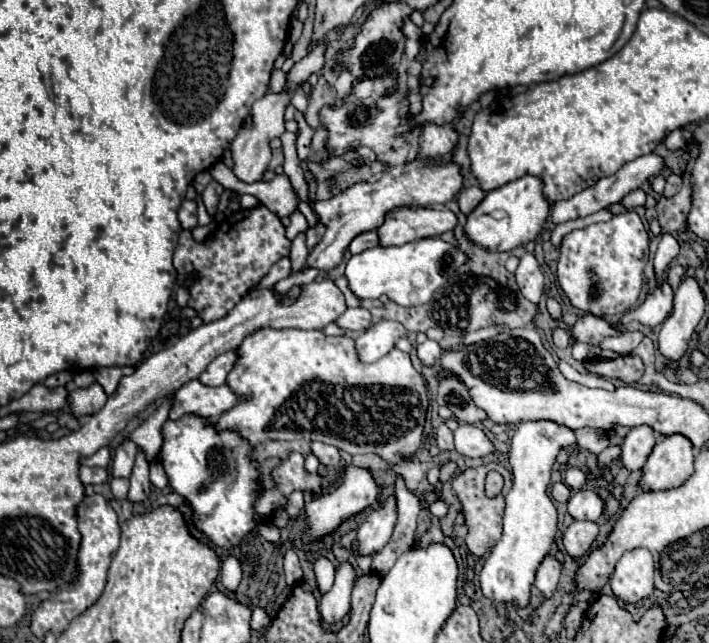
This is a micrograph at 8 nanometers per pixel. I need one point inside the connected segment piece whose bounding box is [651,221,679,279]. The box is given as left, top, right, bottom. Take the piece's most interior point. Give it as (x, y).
(668, 247)

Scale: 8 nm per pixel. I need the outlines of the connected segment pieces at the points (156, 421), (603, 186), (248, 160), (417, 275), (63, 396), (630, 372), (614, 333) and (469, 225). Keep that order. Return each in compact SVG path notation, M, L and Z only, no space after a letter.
M165 399L159 409L143 423L139 429L127 435L127 439L133 439L141 449L145 449L149 461L155 461L159 455L159 449L163 445L163 425L167 421L167 413L171 407L171 399Z
M655 153L643 155L643 157L639 157L639 159L631 161L631 163L625 163L615 175L603 177L601 181L597 181L595 187L585 189L585 191L577 193L575 197L567 199L567 201L555 203L553 209L551 209L551 221L553 221L555 225L559 225L559 223L565 223L565 221L583 219L583 217L587 217L587 215L591 215L591 213L597 213L597 211L601 211L601 209L607 209L607 207L619 203L627 193L631 193L631 191L635 191L637 187L641 187L649 177L657 175L661 169L663 169L663 159L661 159L659 155L655 155Z
M267 93L263 99L255 101L253 105L253 123L251 127L245 127L237 133L237 137L233 139L231 143L231 155L233 155L233 171L235 175L243 181L243 183L255 183L261 179L263 171L267 169L271 157L271 139L275 137L281 137L285 133L285 127L283 127L283 113L285 113L285 107L289 105L289 93L281 93L281 95L275 95L275 93Z
M427 237L401 247L371 247L363 253L351 255L345 265L345 277L349 289L361 301L387 295L403 307L413 307L427 303L431 295L447 281L449 273L453 273L463 261L465 255L453 243L445 243L439 237Z
M43 383L33 385L21 399L9 403L9 411L17 413L17 411L35 411L35 413L53 413L59 411L67 405L67 389L65 387L57 387L57 389L49 389Z
M635 355L617 357L611 361L591 361L585 367L599 377L621 377L623 383L639 383L643 377L643 363Z
M585 315L579 317L577 323L571 327L571 337L573 341L583 341L591 345L599 345L607 337L619 337L623 331L613 329L605 319L595 317L595 315Z
M525 175L517 181L511 181L499 189L493 189L485 195L485 199L467 215L465 235L477 247L491 253L505 253L515 247L527 245L533 241L545 225L549 215L549 203L541 195L541 179L533 175Z

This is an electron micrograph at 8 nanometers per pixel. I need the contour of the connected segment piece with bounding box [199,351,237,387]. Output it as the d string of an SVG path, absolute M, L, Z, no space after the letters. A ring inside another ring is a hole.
M227 351L223 355L219 355L217 359L213 359L209 363L209 367L199 375L199 381L209 385L209 387L217 387L217 385L223 385L225 383L225 377L227 373L231 371L233 363L235 363L235 351Z

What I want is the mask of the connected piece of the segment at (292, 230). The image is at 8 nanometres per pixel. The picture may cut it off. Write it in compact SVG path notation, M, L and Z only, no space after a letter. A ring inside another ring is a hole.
M295 211L295 213L291 215L291 225L287 227L287 237L289 237L289 239L293 239L295 235L299 235L299 233L305 233L307 229L309 229L309 223L307 223L307 219L303 217L303 213Z

